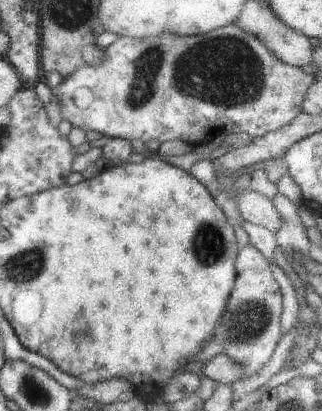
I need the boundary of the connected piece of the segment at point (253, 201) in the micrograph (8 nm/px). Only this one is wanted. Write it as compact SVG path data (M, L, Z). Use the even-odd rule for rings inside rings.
M238 192L237 210L243 221L259 226L265 226L267 230L278 230L280 216L273 206L272 200L257 192Z

